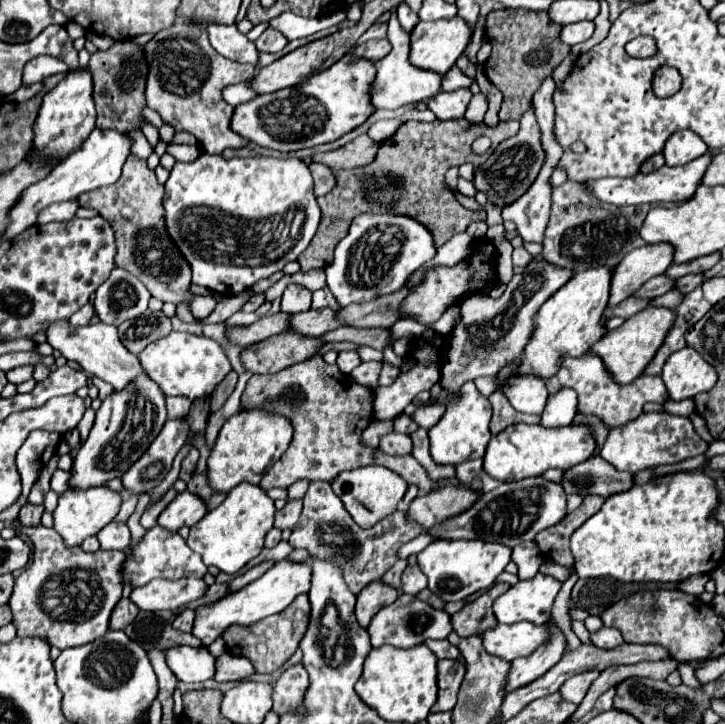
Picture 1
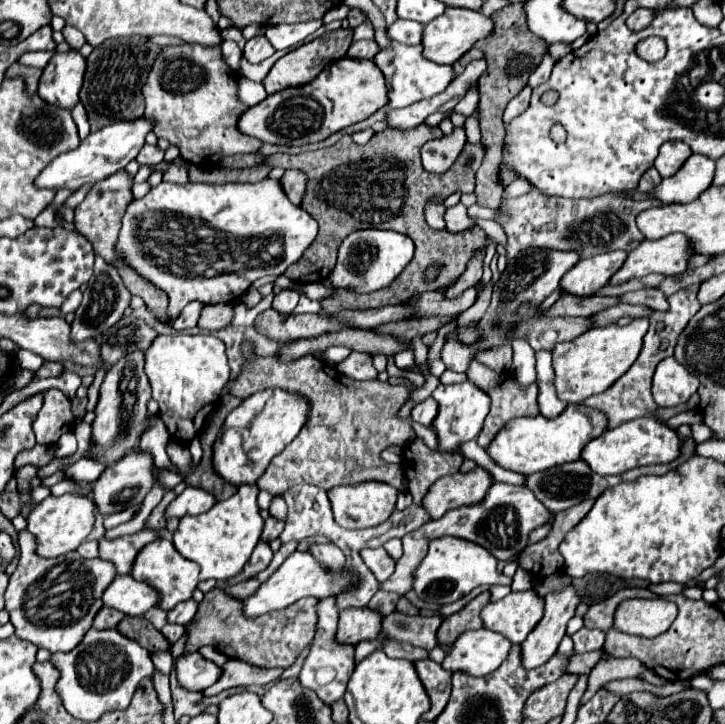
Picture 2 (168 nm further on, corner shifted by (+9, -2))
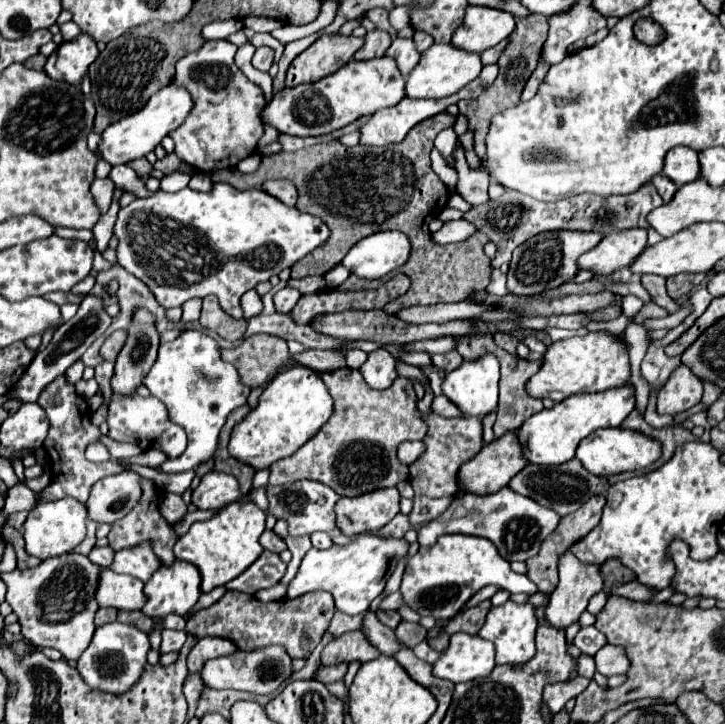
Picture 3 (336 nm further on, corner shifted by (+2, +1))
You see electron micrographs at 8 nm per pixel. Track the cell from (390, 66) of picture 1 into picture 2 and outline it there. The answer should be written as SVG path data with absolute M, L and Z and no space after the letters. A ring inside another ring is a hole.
M390 41L386 49L376 53L376 59L372 59L376 67L382 71L384 79L388 81L388 109L400 109L408 107L410 103L434 97L442 93L448 83L454 79L454 71L450 65L436 65L420 55L420 45L404 45L398 41Z

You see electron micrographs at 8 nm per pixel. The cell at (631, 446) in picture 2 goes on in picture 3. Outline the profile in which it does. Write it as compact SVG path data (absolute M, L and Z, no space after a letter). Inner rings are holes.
M603 428L587 436L587 440L579 444L575 456L579 458L583 468L587 468L587 472L595 476L613 476L621 472L635 472L653 464L659 458L659 444L655 444L655 440L647 440L647 436L639 436L639 432L623 428Z

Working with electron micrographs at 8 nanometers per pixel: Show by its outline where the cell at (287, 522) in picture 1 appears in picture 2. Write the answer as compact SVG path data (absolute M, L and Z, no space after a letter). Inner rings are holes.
M268 517L264 521L264 531L262 531L262 541L272 541L276 539L284 529L284 521L276 519L276 517Z

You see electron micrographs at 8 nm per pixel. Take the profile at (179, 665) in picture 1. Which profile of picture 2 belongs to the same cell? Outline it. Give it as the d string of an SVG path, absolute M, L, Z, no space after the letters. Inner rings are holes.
M186 653L174 659L176 679L188 691L204 691L220 677L220 667L200 653Z

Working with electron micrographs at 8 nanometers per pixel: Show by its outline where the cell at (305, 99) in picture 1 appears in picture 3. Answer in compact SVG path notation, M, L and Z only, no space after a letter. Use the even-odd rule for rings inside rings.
M383 56L383 58L373 58L367 62L357 62L351 60L347 66L339 68L335 74L329 74L317 82L311 84L301 84L293 88L285 88L273 96L273 100L265 106L263 110L263 120L275 126L281 134L291 134L291 136L319 136L319 134L329 134L333 130L339 130L351 122L355 122L361 116L371 116L381 108L389 108L399 104L405 98L405 78L401 76L397 64Z

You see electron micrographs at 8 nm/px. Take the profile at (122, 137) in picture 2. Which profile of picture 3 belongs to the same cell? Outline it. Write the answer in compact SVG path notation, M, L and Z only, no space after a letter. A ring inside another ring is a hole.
M169 82L155 96L151 96L149 102L139 112L121 118L119 122L111 124L103 132L103 140L99 144L99 156L103 160L107 160L109 164L113 164L113 166L127 164L127 162L131 162L135 158L147 156L149 152L155 150L155 146L159 146L159 142L169 132L173 132L175 128L179 128L185 122L191 108L193 108L193 100L191 100L191 94L187 92L187 88L181 86L181 84Z

